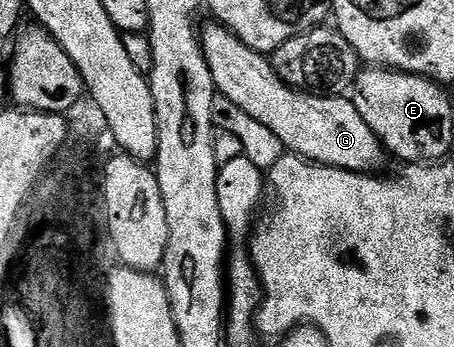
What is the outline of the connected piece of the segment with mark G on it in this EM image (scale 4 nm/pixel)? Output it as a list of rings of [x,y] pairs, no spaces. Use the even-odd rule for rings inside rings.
[[[219,23],[203,26],[200,33],[200,45],[204,48],[204,58],[210,67],[210,75],[216,84],[217,94],[230,99],[231,103],[246,111],[247,115],[262,123],[269,131],[274,131],[280,140],[281,145],[289,154],[303,157],[304,160],[312,162],[314,165],[329,165],[335,169],[345,169],[351,173],[368,173],[376,171],[386,158],[386,150],[380,141],[366,127],[366,119],[358,115],[358,107],[347,96],[326,97],[323,95],[313,95],[308,91],[294,89],[286,84],[279,75],[276,74],[275,67],[265,54],[254,51],[242,43],[242,39],[235,37],[230,30],[225,29]]]

